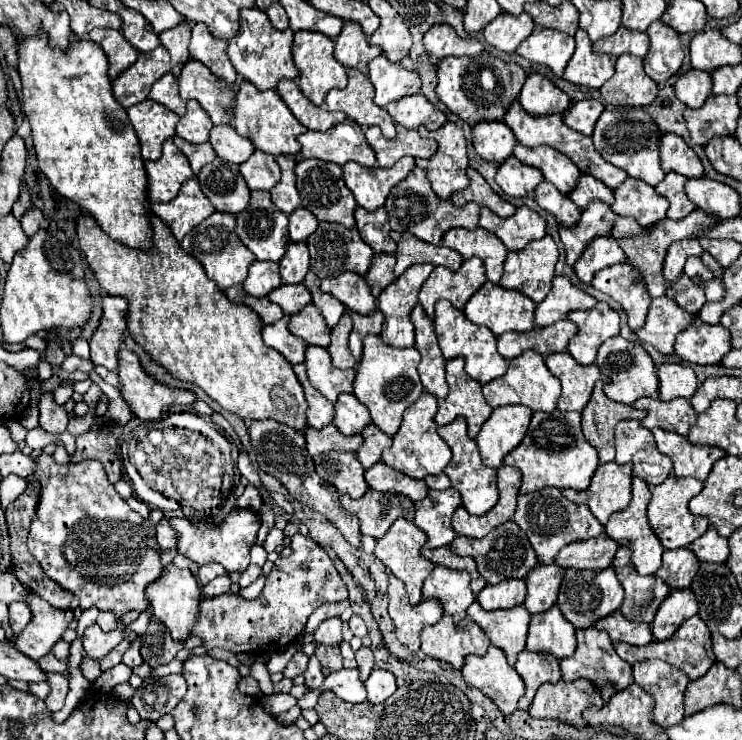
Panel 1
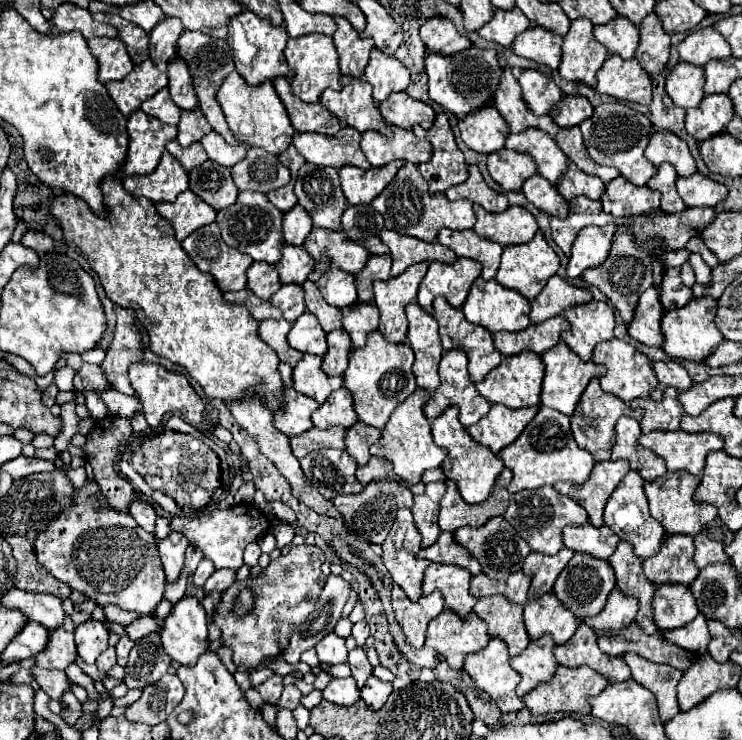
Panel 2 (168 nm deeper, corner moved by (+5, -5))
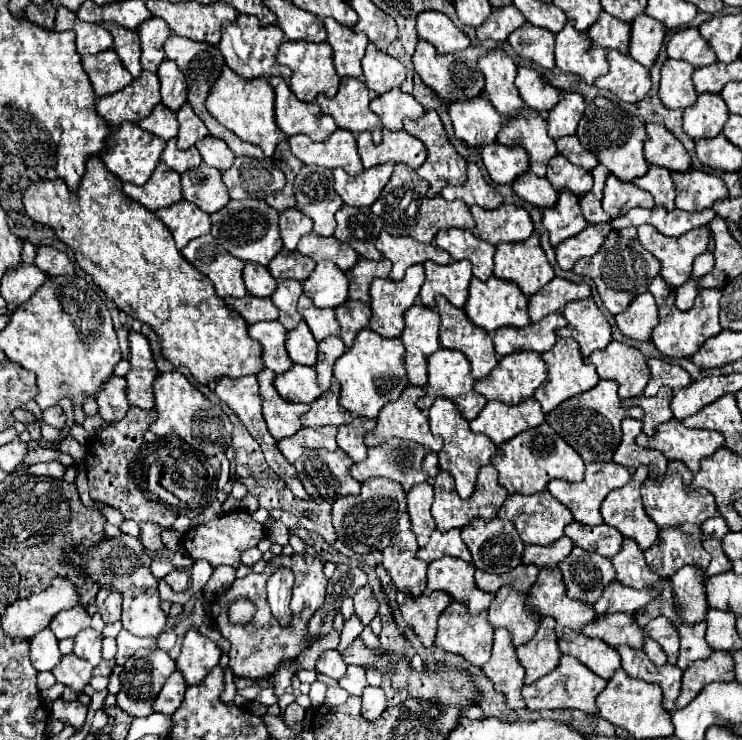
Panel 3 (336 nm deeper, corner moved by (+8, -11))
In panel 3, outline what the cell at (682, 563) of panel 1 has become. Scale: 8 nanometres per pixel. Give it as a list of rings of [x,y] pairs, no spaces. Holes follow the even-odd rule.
[[[689,523],[683,527],[667,527],[659,533],[653,547],[645,551],[645,559],[647,567],[661,577],[671,577],[685,565],[705,571],[709,553],[701,547],[701,527]]]

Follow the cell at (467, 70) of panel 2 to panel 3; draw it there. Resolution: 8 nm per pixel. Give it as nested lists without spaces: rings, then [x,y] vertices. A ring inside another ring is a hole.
[[[419,41],[417,49],[415,49],[415,55],[413,55],[413,65],[415,65],[415,71],[419,73],[421,81],[427,87],[431,87],[433,93],[443,103],[453,103],[453,101],[461,101],[461,99],[473,99],[473,97],[483,93],[485,75],[481,75],[481,69],[477,65],[479,57],[483,57],[483,55],[487,55],[487,49],[481,47],[481,45],[477,45],[477,47],[471,45],[463,51],[451,53],[451,55],[439,55],[433,45],[429,45],[427,41]],[[449,83],[453,83],[451,89],[449,89]]]

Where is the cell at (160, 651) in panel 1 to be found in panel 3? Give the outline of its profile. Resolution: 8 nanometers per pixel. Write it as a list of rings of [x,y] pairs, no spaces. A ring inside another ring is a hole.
[[[139,649],[135,655],[131,655],[121,671],[121,691],[117,693],[117,707],[127,711],[133,717],[147,717],[153,713],[151,705],[155,697],[159,695],[165,679],[175,671],[175,661],[169,657],[163,649]]]

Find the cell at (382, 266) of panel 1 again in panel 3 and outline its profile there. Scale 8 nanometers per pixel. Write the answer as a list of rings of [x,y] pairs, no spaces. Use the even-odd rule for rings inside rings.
[[[359,259],[357,265],[347,273],[349,277],[349,299],[369,303],[369,285],[373,279],[385,279],[389,277],[391,263],[389,259],[381,261],[369,261],[369,259]]]

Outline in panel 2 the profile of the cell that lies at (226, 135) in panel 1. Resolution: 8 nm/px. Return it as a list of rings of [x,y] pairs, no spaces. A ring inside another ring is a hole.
[[[214,131],[208,133],[208,135],[204,135],[204,137],[200,139],[200,143],[202,143],[202,147],[206,149],[208,157],[210,157],[212,161],[224,165],[224,167],[234,167],[234,165],[236,165],[238,161],[242,161],[244,155],[246,155],[246,147],[244,147],[244,145],[232,147],[232,145],[228,145],[218,133],[214,133]]]

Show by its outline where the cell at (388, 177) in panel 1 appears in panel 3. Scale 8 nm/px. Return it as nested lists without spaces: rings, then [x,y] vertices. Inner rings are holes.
[[[395,163],[377,165],[373,169],[365,169],[361,175],[351,177],[343,169],[333,169],[335,191],[343,199],[345,205],[351,207],[369,207],[377,201],[381,189],[391,179]]]

